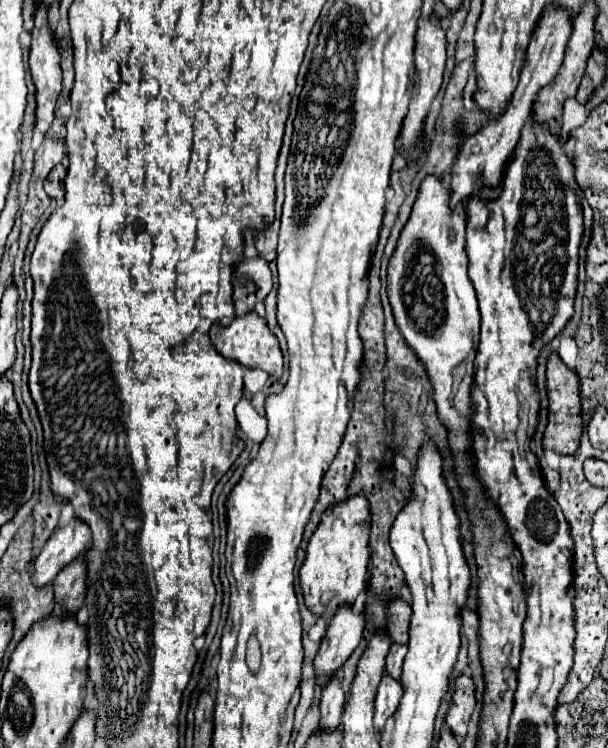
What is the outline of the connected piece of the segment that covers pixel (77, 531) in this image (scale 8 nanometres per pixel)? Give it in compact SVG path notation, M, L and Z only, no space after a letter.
M72 518L68 526L60 528L48 538L42 552L36 556L32 584L36 588L48 586L60 570L64 570L86 550L88 544L90 544L88 526L82 520Z

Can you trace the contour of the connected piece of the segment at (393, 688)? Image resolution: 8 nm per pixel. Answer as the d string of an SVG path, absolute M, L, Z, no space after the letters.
M384 674L382 682L378 686L378 694L376 694L376 714L374 714L376 730L382 730L388 716L392 716L396 712L396 706L400 704L400 698L402 698L400 682L390 678L388 674Z

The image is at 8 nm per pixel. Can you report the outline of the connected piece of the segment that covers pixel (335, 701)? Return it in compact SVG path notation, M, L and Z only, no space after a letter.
M332 678L322 688L322 702L320 702L320 730L322 732L338 730L344 702L346 702L346 698L340 688L340 680Z

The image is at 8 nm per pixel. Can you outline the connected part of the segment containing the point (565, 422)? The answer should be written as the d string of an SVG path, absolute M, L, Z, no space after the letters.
M556 352L548 356L546 362L546 390L548 390L548 424L544 430L544 448L554 448L560 454L574 454L582 436L582 410L580 410L580 390L578 374L568 368Z

